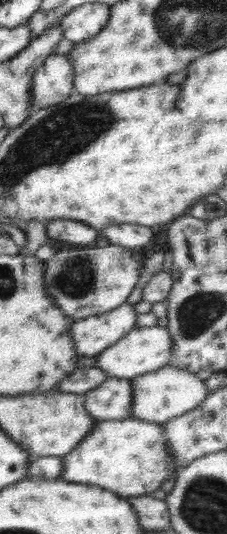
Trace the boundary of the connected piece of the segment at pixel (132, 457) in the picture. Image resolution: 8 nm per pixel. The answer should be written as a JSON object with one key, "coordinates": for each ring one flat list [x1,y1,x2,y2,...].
{"coordinates":[[138,418,98,420,96,427,84,437,78,447,62,455,60,479,100,486,124,497,151,495,164,481,177,476,180,469,170,454,162,424]]}

